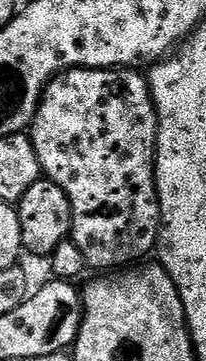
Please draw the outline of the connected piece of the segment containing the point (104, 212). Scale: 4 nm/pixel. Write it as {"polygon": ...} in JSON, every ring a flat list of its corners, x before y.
{"polygon":[[137,68,128,69,63,69,51,77,46,88,42,91,42,100,38,102,38,110,28,126,28,136,36,151,36,159,40,163,43,174,60,186,70,204,69,236,80,247,87,266,94,271,118,271,123,267,133,266,151,256,158,240,160,218,158,215,158,192,154,186,154,155,158,144,158,113,154,110,154,100,150,94,150,82,142,77]]}

